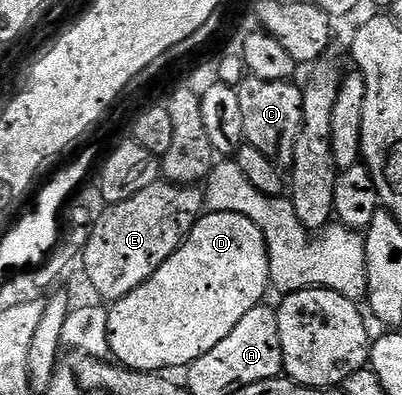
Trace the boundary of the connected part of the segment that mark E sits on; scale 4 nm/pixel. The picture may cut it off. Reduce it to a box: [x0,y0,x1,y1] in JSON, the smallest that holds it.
[81,179,205,303]

